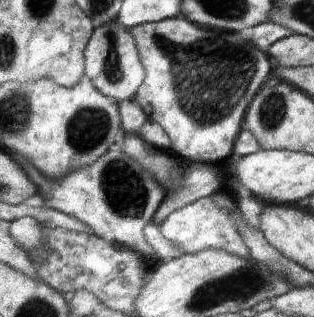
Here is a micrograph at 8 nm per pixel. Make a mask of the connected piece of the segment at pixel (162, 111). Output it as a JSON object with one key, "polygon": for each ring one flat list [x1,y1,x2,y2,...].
{"polygon":[[182,16,140,24,131,28,130,34,134,36,145,70,144,80,135,98,148,120,160,124,166,130,172,148,182,158,206,164,226,160,232,154,232,146,240,134,240,126,250,100,254,98,258,88,273,77,275,67,272,58,254,46,250,40,241,38,239,33,204,28]]}

